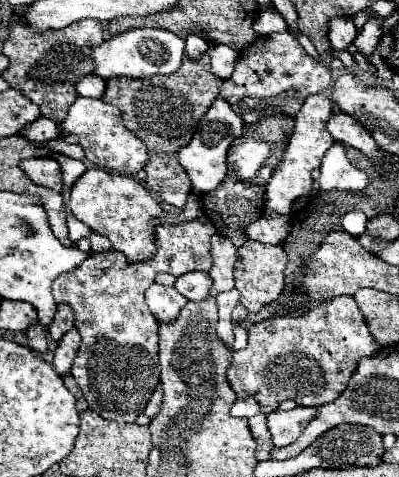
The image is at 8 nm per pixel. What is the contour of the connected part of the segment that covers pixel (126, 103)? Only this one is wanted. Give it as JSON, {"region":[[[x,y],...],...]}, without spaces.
{"region":[[[184,54],[180,70],[170,76],[152,76],[152,78],[110,78],[106,80],[106,90],[102,100],[114,104],[122,112],[124,126],[134,132],[148,148],[146,186],[166,204],[174,208],[184,208],[192,192],[190,178],[178,162],[178,150],[186,146],[202,120],[202,114],[210,108],[218,96],[222,78],[214,76],[210,68],[210,56],[202,54],[200,58],[190,58]]]}

